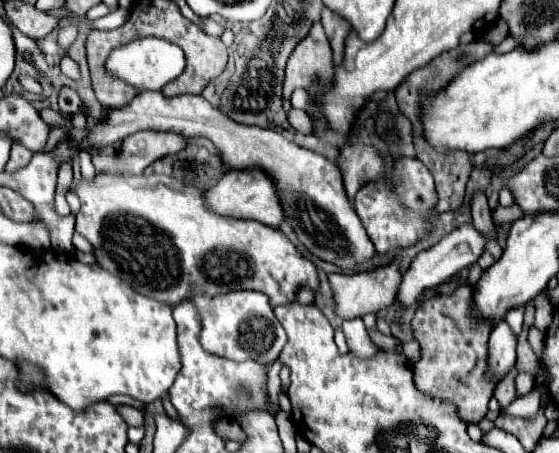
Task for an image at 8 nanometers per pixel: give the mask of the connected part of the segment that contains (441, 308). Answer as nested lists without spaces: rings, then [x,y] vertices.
[[[434,295],[432,299],[426,299],[418,305],[414,319],[410,323],[414,341],[420,343],[420,361],[412,365],[414,373],[414,385],[422,395],[428,395],[432,399],[452,403],[456,405],[458,417],[466,423],[478,423],[488,413],[488,383],[484,383],[484,371],[486,371],[486,359],[488,359],[488,335],[492,331],[490,323],[484,321],[470,321],[464,315],[468,295]]]

